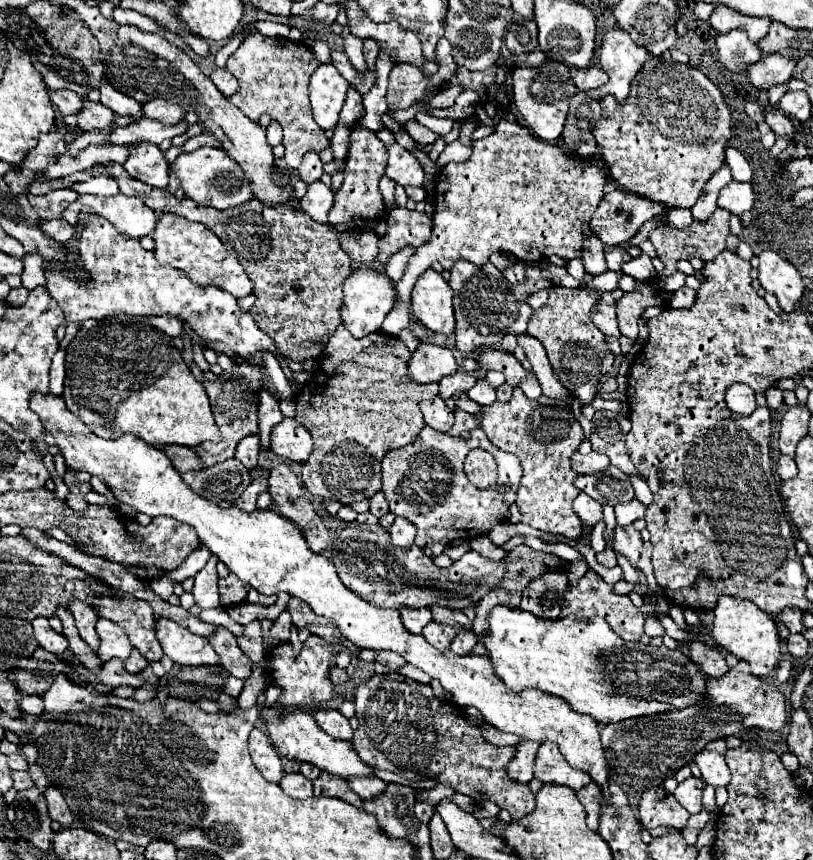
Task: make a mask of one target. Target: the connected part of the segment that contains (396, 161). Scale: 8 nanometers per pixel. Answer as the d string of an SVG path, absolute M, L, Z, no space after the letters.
M399 144L387 146L389 162L387 162L387 178L401 186L421 186L423 184L423 168L419 160Z

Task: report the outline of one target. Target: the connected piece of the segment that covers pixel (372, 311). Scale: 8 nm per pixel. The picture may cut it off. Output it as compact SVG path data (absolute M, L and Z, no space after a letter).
M357 268L343 284L343 304L341 304L341 322L355 336L363 338L381 328L383 318L391 312L395 304L395 286L385 272L375 272L369 268Z

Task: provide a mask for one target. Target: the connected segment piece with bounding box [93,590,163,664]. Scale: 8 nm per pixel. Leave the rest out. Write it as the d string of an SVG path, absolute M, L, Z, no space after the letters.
M117 590L113 592L113 596L95 598L95 612L101 618L119 624L127 632L133 648L137 648L149 664L161 660L163 650L159 648L159 640L155 640L155 618L151 606L133 596L123 596Z

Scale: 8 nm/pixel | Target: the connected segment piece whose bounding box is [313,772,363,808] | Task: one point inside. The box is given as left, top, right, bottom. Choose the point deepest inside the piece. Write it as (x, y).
(326, 785)

